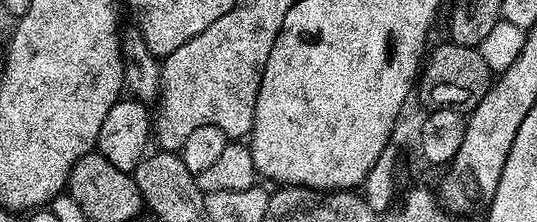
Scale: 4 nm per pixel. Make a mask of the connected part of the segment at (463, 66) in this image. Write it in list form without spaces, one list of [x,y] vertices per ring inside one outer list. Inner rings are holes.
[[[443,42],[427,53],[418,76],[418,96],[432,103],[433,109],[452,108],[465,114],[473,112],[494,83],[494,73],[486,66],[479,48]]]

